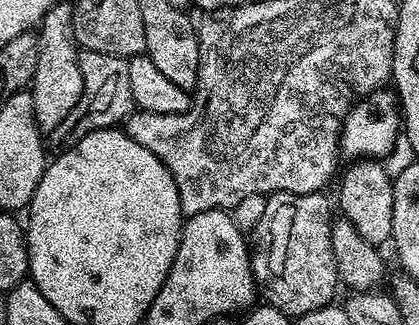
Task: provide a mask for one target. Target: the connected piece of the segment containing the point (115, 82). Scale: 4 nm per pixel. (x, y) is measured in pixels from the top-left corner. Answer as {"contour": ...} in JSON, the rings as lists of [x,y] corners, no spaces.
{"contour":[[[80,51],[79,65],[83,83],[81,98],[77,106],[65,114],[65,122],[61,122],[49,134],[49,148],[55,154],[74,148],[77,142],[81,142],[81,138],[97,130],[116,127],[126,121],[133,111],[133,90],[129,90],[129,66],[124,57]]]}

